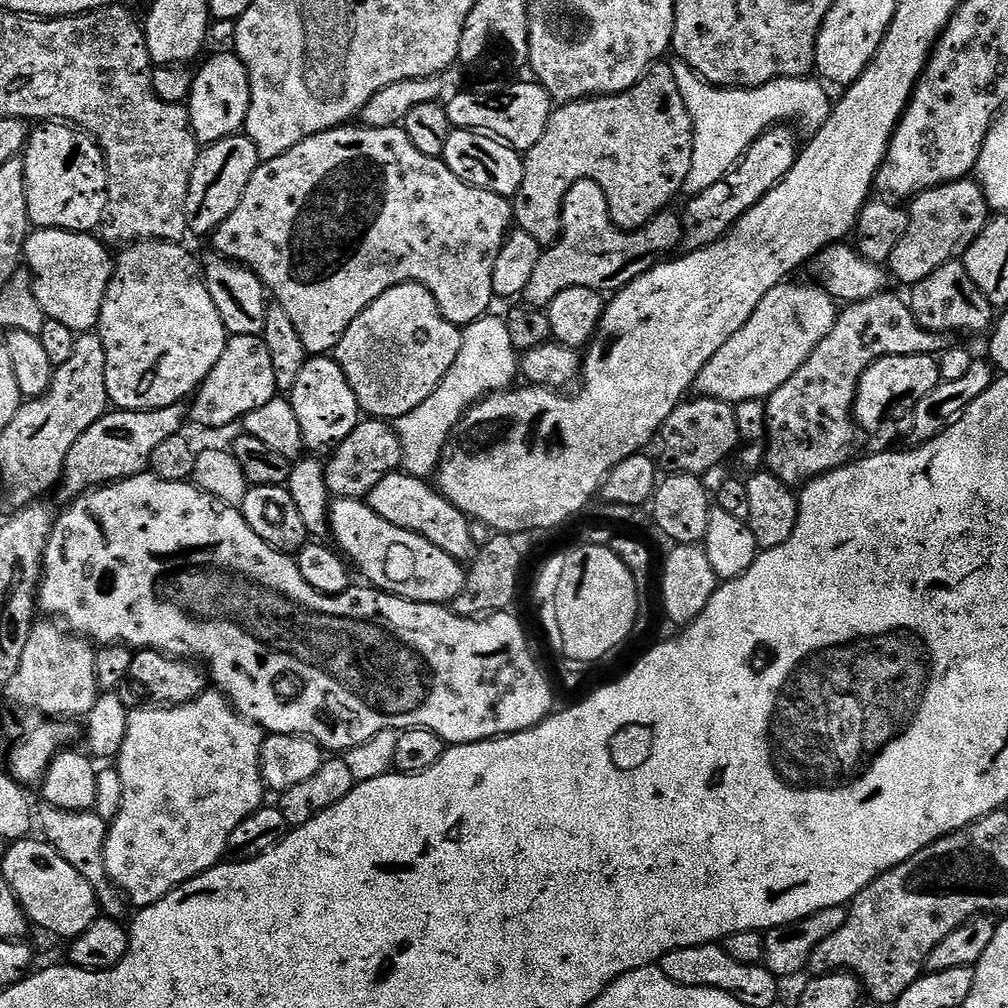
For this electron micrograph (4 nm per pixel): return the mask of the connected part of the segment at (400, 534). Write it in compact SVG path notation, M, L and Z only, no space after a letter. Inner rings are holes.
M333 499L328 510L328 527L345 561L357 573L360 571L371 587L382 592L423 604L447 605L464 588L466 568L461 561L438 550L434 542L426 542L426 538L386 522L386 518L378 518L364 500Z

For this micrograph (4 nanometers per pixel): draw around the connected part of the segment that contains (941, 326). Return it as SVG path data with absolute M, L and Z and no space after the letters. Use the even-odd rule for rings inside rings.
M963 259L951 260L930 278L922 278L922 282L911 285L910 307L914 318L927 332L953 334L952 332L984 332L989 331L994 320L994 309L991 302L974 286L974 278L966 270Z

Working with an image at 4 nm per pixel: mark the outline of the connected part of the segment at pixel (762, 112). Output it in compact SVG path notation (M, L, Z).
M673 59L671 65L694 126L694 158L684 183L684 192L689 197L710 190L714 182L743 160L746 149L769 128L781 122L792 122L788 120L800 120L799 131L811 134L817 132L832 113L829 89L819 79L789 76L757 88L717 88L701 78L686 61Z

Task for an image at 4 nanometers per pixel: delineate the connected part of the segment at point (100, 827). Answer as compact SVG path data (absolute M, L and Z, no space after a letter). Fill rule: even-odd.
M47 806L41 809L38 812L38 828L44 831L43 839L55 852L62 854L62 858L66 858L66 862L70 862L70 866L74 866L74 870L78 870L78 874L90 882L90 886L94 886L101 913L112 920L123 921L125 897L106 874L104 866L104 840L108 837L109 821L98 818L95 810L67 812Z

